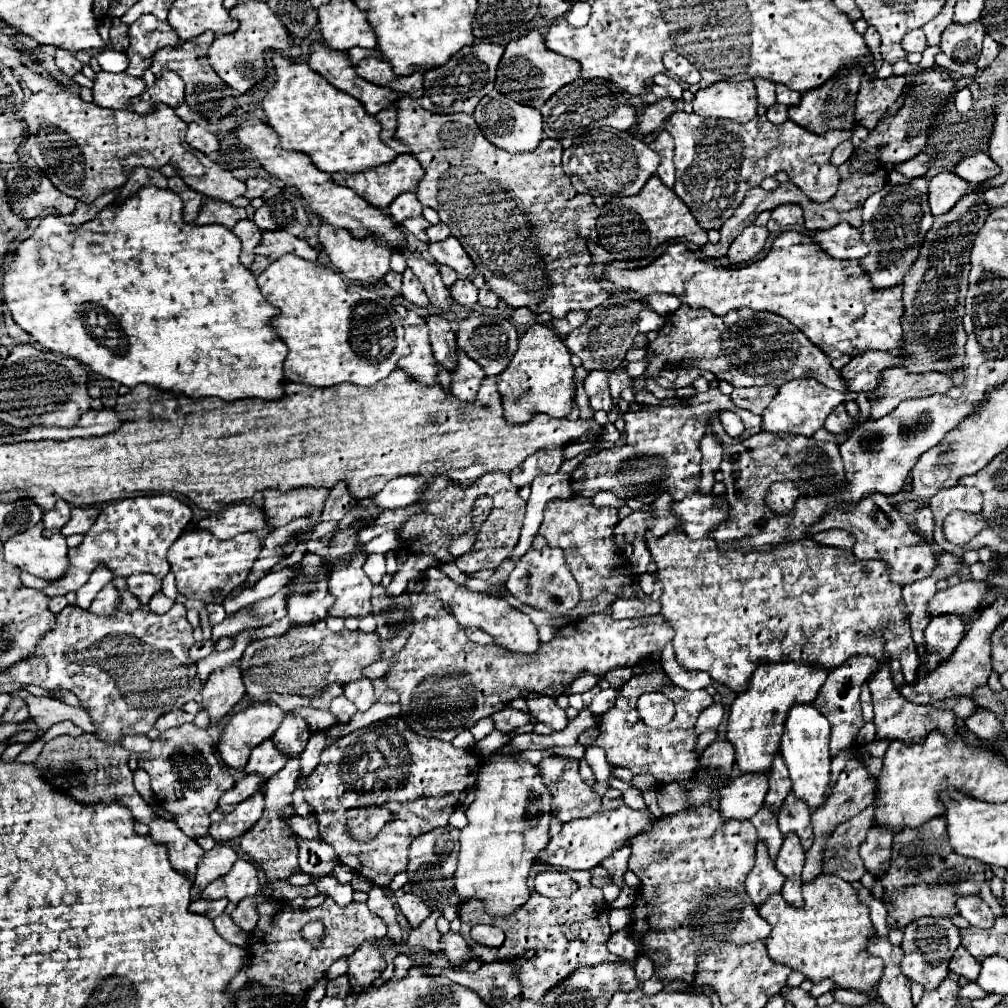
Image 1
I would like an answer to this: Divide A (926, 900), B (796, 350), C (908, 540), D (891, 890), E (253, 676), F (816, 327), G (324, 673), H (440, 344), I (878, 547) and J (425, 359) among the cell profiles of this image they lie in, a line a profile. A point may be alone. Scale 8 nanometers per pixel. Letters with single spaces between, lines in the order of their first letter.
A D
B
C I
E G
F
H
J

